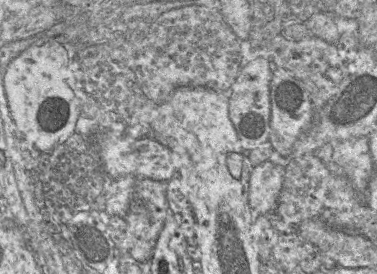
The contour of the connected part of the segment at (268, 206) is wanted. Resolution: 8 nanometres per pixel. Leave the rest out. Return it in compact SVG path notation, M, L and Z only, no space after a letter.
M272 161L252 167L248 201L255 213L265 215L276 208L284 173L284 166Z

